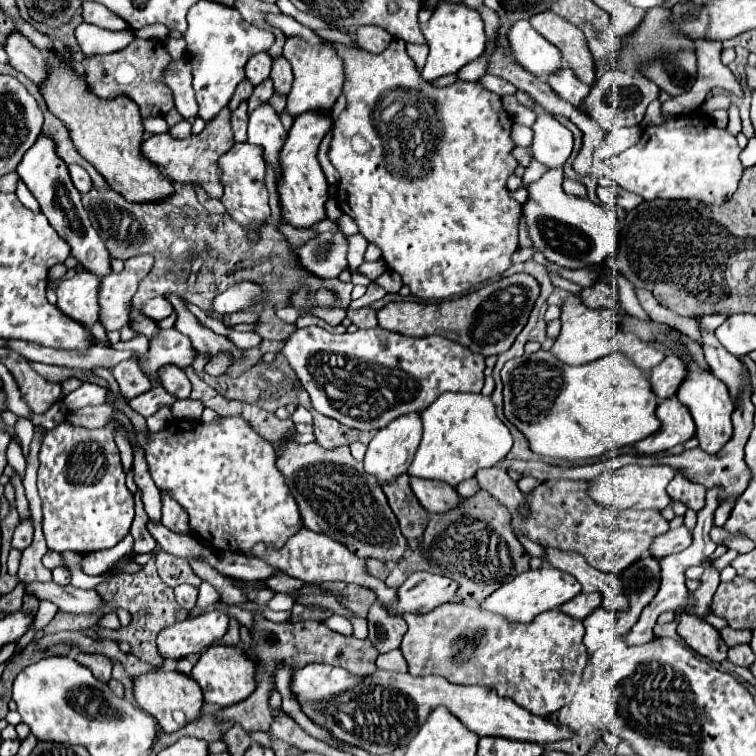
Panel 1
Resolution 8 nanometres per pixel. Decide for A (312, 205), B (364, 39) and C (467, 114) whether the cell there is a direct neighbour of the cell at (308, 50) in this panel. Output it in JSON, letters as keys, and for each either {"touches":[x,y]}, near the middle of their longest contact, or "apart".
{"A":{"touches":[311,110]},"B":"apart","C":{"touches":[334,50]}}

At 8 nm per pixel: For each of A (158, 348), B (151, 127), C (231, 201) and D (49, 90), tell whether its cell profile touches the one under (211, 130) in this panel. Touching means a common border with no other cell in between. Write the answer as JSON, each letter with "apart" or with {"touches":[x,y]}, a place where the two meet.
{"A":"apart","B":{"touches":[159,133]},"C":{"touches":[219,170]},"D":{"touches":[154,164]}}

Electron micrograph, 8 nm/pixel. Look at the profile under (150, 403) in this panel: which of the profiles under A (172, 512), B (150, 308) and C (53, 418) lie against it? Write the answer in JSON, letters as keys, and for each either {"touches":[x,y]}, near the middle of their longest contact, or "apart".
{"A":"apart","B":"apart","C":"apart"}

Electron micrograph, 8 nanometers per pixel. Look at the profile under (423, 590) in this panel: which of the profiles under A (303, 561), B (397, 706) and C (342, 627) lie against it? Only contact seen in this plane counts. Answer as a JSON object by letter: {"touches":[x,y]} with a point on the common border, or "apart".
{"A":{"touches":[397,599]},"B":"apart","C":"apart"}

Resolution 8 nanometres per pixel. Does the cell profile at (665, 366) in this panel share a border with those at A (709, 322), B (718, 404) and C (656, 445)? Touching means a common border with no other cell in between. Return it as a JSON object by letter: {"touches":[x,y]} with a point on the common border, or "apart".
{"A":"apart","B":{"touches":[685,370]},"C":{"touches":[666,398]}}

